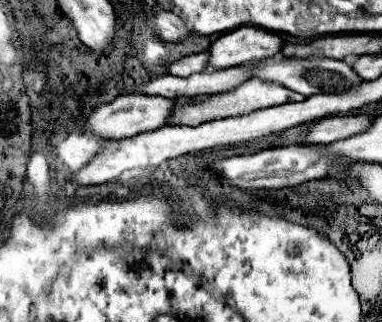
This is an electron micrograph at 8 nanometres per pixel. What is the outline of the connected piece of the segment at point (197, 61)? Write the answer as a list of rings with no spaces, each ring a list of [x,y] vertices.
[[[207,51],[205,53],[197,53],[197,55],[187,55],[171,65],[167,65],[167,73],[171,75],[179,75],[179,77],[187,77],[191,73],[201,73],[207,69]]]

